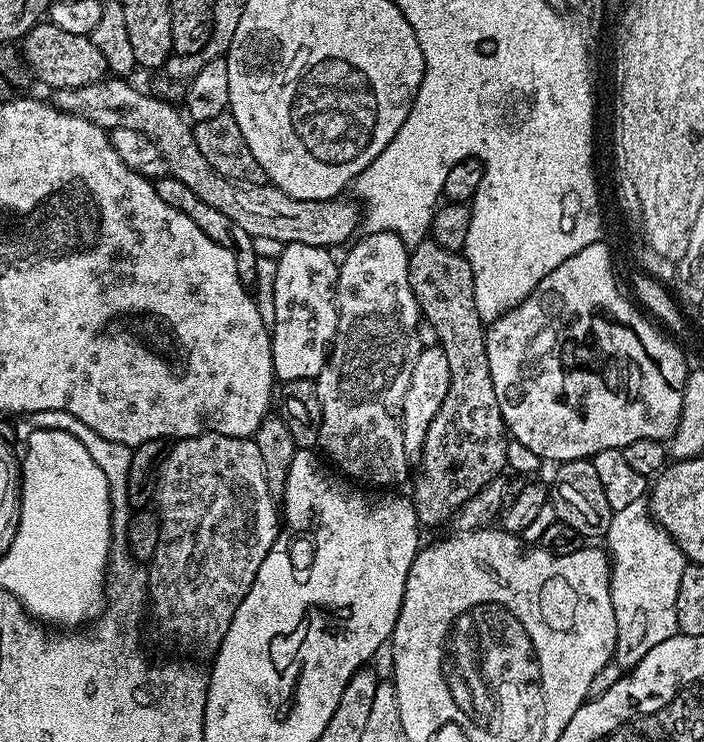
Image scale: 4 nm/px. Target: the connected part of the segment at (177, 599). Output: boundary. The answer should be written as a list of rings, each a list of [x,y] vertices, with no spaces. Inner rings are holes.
[[[205,431],[198,436],[186,436],[175,441],[176,444],[167,449],[166,455],[159,461],[156,473],[156,498],[155,507],[160,517],[160,541],[158,550],[154,550],[148,569],[148,598],[150,601],[150,612],[156,615],[156,624],[168,636],[193,636],[196,640],[204,640],[209,650],[219,648],[226,630],[230,630],[230,622],[254,578],[258,574],[258,566],[266,562],[266,554],[270,554],[270,546],[274,546],[276,535],[280,532],[282,523],[278,515],[277,501],[270,494],[266,486],[266,470],[262,466],[262,454],[258,454],[258,446],[255,439],[234,438],[226,434]]]

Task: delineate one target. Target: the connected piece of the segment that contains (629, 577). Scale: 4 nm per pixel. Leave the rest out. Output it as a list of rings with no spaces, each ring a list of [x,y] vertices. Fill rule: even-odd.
[[[647,499],[630,502],[623,510],[613,512],[612,521],[606,533],[606,551],[610,557],[610,602],[614,602],[616,619],[616,652],[612,660],[590,682],[589,697],[600,696],[614,682],[624,677],[658,642],[677,635],[678,590],[686,567],[684,552],[676,544],[648,507]]]

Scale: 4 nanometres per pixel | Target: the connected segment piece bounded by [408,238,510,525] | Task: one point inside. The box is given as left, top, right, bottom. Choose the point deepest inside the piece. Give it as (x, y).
(465, 448)

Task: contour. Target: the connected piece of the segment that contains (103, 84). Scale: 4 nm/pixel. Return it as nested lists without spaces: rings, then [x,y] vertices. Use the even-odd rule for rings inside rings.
[[[105,78],[96,84],[58,88],[54,96],[56,107],[78,118],[86,118],[99,128],[125,128],[146,134],[146,138],[150,138],[158,150],[162,150],[170,175],[178,178],[178,182],[186,182],[186,186],[190,186],[190,190],[194,190],[194,194],[198,194],[206,206],[214,206],[214,210],[222,210],[226,218],[234,218],[234,222],[238,222],[238,226],[242,226],[242,230],[246,230],[246,234],[252,237],[274,238],[281,246],[305,244],[332,250],[335,244],[347,245],[357,235],[356,227],[362,224],[361,205],[351,204],[345,198],[299,200],[281,188],[272,187],[268,182],[239,184],[222,178],[222,174],[215,172],[210,162],[202,158],[202,150],[198,150],[198,142],[192,133],[193,125],[186,119],[185,113],[179,107],[176,109],[175,103],[159,95],[132,88],[127,79]]]

